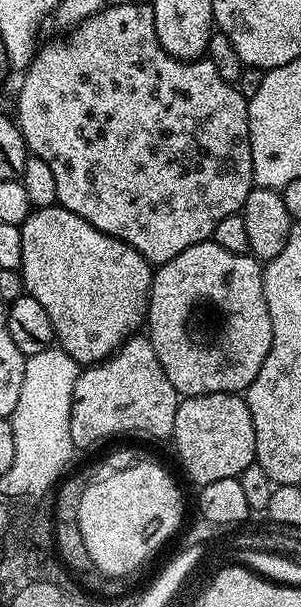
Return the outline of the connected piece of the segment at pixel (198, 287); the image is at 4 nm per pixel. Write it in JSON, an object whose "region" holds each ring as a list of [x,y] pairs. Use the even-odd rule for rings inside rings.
{"region":[[[214,239],[181,251],[181,255],[154,270],[145,329],[169,383],[180,395],[242,394],[257,379],[257,371],[261,371],[261,363],[265,363],[265,355],[269,355],[273,343],[273,323],[265,303],[260,262],[247,253],[225,251]],[[199,297],[211,297],[211,301],[219,301],[227,309],[227,357],[199,357],[195,345],[187,341],[187,333],[183,333],[187,329],[187,309]]]}

